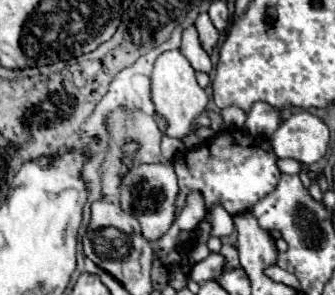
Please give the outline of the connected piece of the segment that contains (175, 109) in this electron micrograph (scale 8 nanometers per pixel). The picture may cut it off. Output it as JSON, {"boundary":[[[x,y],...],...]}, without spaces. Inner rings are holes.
{"boundary":[[[170,50],[158,56],[152,72],[152,102],[156,106],[156,114],[166,120],[166,134],[170,138],[184,140],[188,134],[192,134],[194,120],[204,114],[208,100],[206,90],[196,82],[194,68],[180,50]]]}

